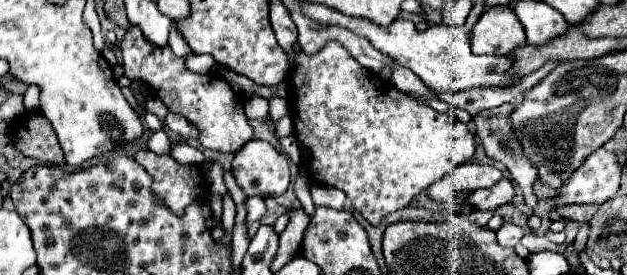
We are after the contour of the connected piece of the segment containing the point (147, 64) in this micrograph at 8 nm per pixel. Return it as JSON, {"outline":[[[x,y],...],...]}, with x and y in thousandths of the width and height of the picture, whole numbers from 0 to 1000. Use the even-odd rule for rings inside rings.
{"outline":[[[209,95],[193,153],[196,247],[199,276],[209,291],[228,291],[241,313],[250,356],[279,407],[295,422],[305,451],[317,465],[317,516],[324,538],[349,553],[375,553],[391,516],[404,502],[404,473],[388,407],[388,349],[378,349],[368,313],[333,269],[308,269],[295,247],[295,211],[276,196],[270,167],[254,175],[228,138],[228,116],[219,95]]]}

